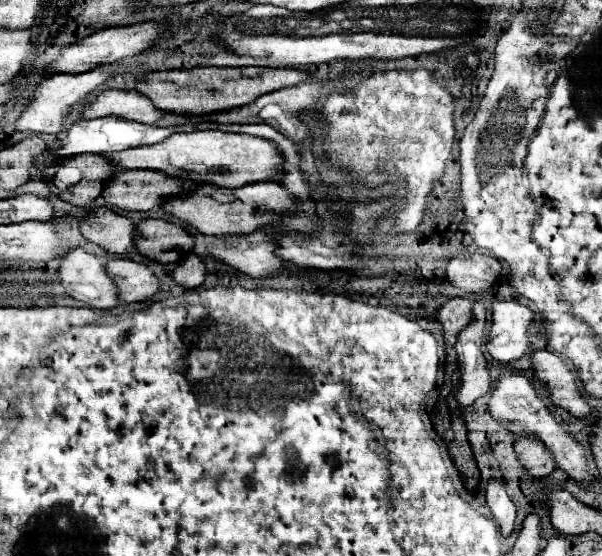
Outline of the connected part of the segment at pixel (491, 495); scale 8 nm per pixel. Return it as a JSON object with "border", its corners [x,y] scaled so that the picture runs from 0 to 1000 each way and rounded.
{"border":[[[816,863],[809,871],[809,906],[819,917],[819,928],[832,950],[832,960],[846,964],[855,950],[859,917],[855,917],[855,906],[842,892],[842,885],[829,863]]]}

